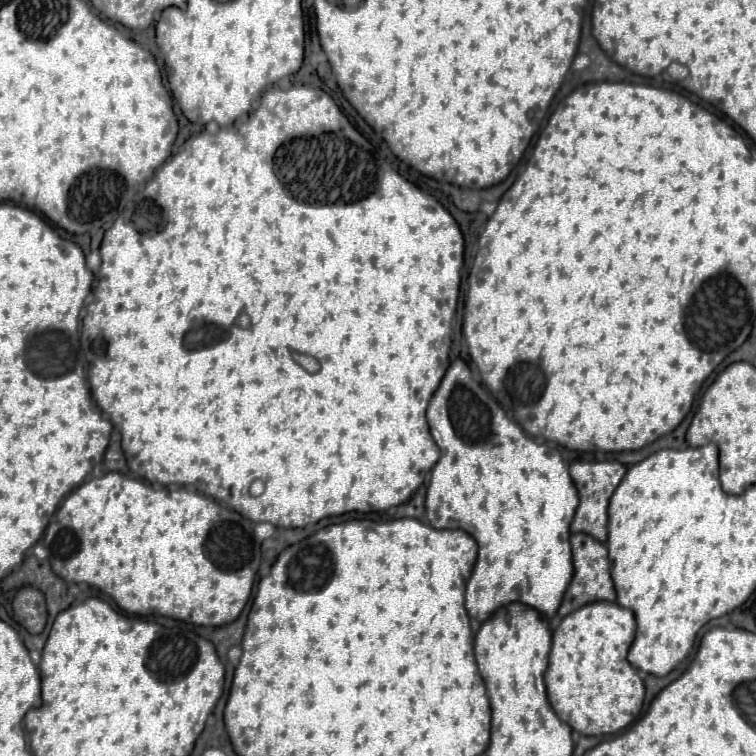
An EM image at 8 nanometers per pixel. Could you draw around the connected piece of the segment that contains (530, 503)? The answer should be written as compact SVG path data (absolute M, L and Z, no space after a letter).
M462 360L450 364L440 388L430 400L426 418L432 438L442 452L432 468L426 492L426 516L434 528L460 528L478 542L478 560L466 584L468 614L484 622L492 618L496 610L520 602L540 612L544 620L552 620L574 576L570 524L580 502L562 454L548 442L530 438L512 422L494 396L474 382L470 368Z

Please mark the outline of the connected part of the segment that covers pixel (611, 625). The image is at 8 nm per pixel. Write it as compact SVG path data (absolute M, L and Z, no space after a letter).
M592 602L568 614L552 636L550 664L544 674L548 700L562 722L584 736L616 734L630 726L644 704L644 682L628 664L636 618L616 602Z

